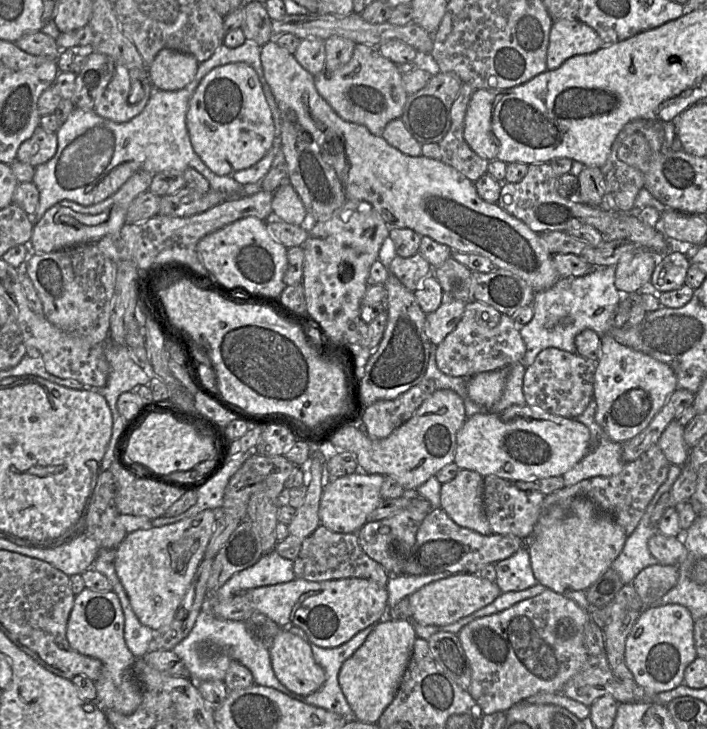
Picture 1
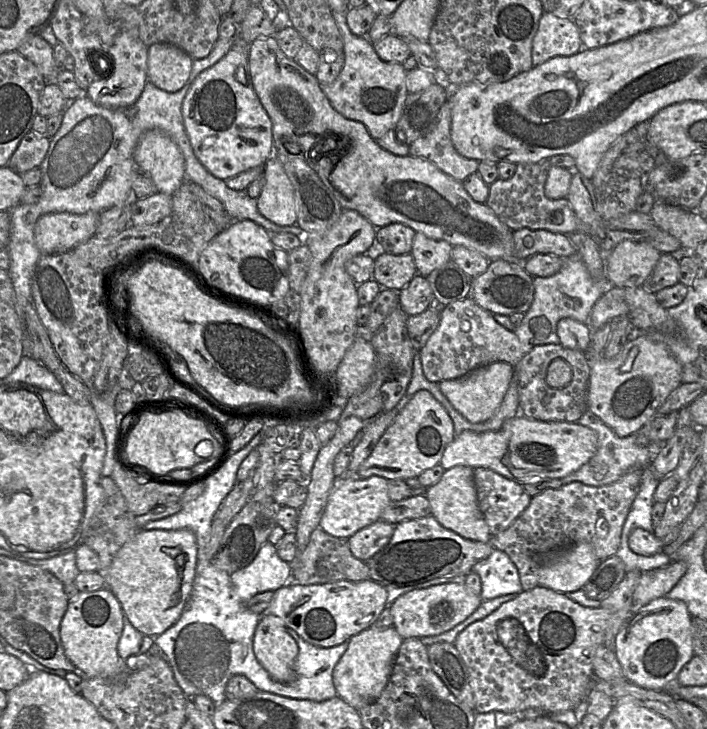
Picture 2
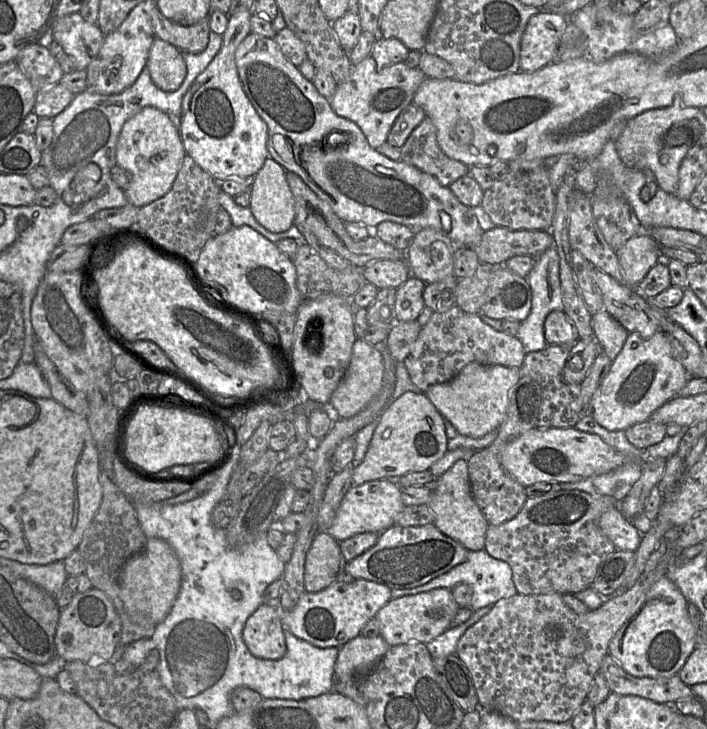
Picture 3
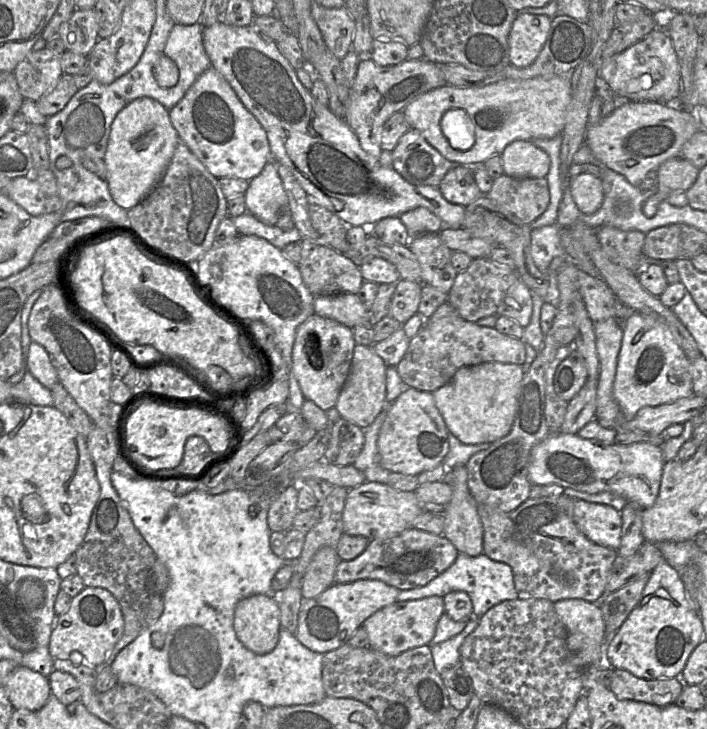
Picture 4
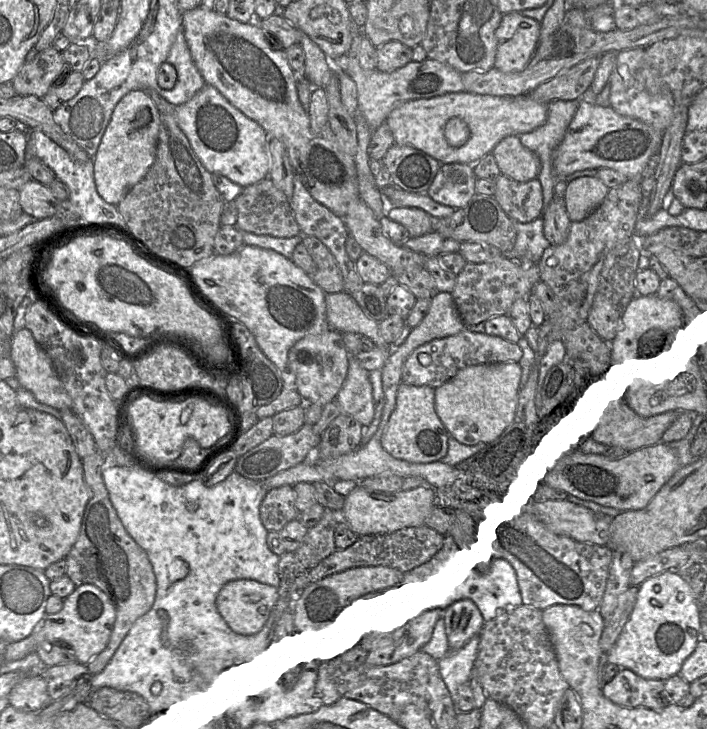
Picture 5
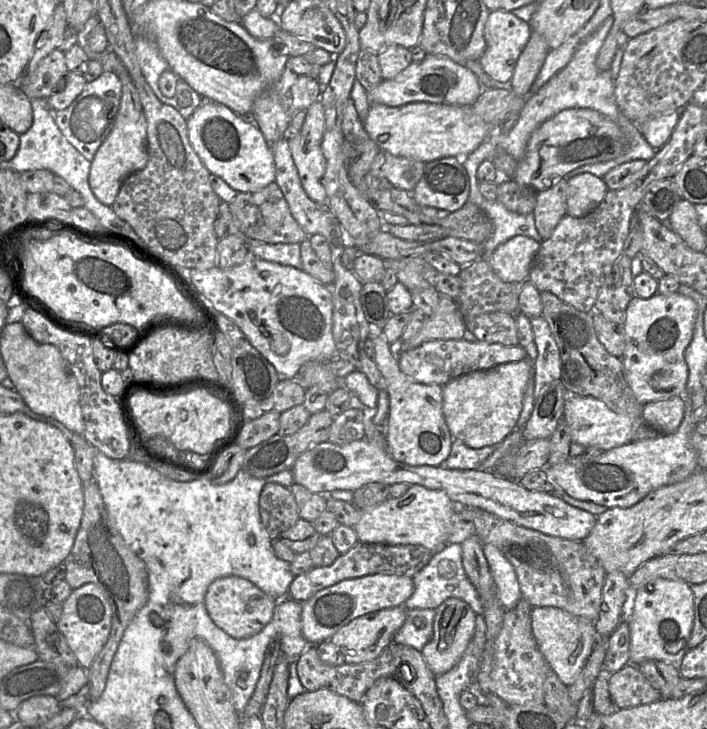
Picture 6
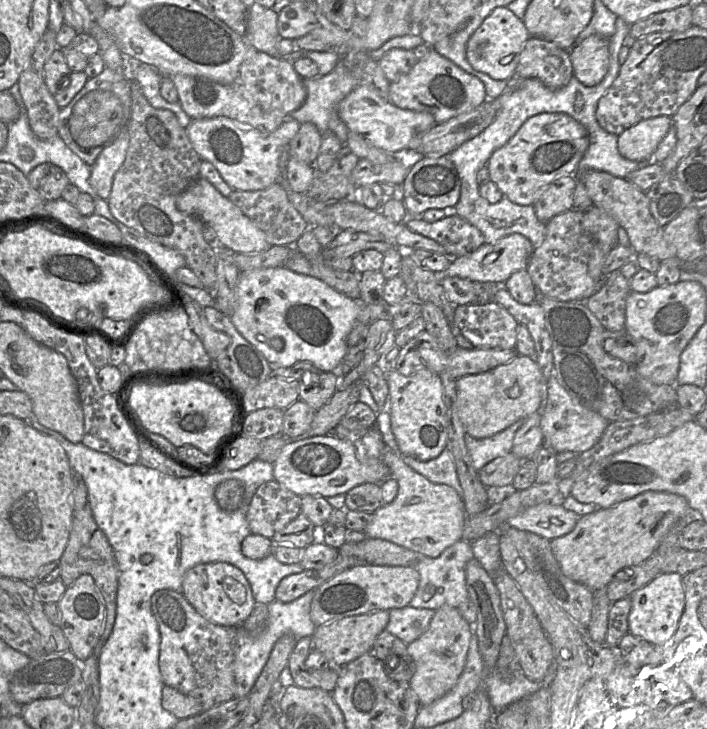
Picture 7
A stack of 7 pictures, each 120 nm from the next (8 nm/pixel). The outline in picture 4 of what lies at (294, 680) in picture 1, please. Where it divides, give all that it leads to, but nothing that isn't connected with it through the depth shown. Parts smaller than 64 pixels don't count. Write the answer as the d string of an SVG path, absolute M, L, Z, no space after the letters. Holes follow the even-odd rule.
M253 594L235 606L234 631L237 639L253 653L270 653L278 644L281 629L277 598Z

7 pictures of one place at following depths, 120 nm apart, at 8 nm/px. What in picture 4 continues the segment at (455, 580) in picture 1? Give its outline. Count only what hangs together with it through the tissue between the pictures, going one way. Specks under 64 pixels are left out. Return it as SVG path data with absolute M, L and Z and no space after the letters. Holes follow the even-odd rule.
M430 596L417 600L396 601L376 611L361 626L368 634L370 648L388 656L398 656L409 649L429 645L443 614L443 597Z

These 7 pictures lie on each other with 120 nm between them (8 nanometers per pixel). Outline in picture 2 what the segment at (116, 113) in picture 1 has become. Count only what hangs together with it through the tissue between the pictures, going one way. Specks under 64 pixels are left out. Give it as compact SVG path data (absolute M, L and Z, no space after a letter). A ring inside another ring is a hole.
M120 28L113 43L103 46L103 54L106 54L111 61L109 73L105 77L96 79L84 92L95 104L103 107L118 108L134 104L148 81L147 56L148 47L140 40L137 32L129 32Z

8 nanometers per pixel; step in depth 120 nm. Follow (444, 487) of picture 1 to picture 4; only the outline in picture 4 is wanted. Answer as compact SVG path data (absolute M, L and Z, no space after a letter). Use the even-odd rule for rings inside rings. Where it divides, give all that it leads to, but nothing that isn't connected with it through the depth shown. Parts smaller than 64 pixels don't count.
M465 465L448 470L448 483L452 487L452 498L443 513L443 536L459 553L476 557L483 553L483 525L467 485Z

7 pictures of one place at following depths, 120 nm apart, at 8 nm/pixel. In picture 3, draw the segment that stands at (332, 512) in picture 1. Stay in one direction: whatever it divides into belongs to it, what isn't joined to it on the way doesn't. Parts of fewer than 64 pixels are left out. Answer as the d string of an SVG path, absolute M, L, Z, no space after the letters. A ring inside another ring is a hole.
M378 479L353 485L343 497L332 525L326 532L339 543L360 533L382 533L395 525L395 518L404 507L401 488L392 482Z

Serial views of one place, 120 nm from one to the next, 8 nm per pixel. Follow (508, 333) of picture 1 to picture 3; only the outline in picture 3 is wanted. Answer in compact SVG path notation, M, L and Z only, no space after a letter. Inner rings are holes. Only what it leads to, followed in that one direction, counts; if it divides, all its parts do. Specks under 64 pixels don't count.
M454 305L444 312L435 312L430 320L422 326L419 335L413 344L410 353L404 359L403 364L407 369L411 381L425 393L431 386L443 384L451 381L471 362L479 364L499 364L508 367L521 367L525 358L521 341L516 337L497 331L488 324L484 323L479 314L471 314L462 311Z

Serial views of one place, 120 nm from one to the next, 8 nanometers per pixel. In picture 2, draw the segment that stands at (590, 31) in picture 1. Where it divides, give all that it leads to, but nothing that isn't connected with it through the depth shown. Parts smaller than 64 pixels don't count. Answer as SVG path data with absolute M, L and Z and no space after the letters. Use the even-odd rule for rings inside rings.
M543 12L532 40L533 66L553 57L571 56L582 48L579 30L572 19Z

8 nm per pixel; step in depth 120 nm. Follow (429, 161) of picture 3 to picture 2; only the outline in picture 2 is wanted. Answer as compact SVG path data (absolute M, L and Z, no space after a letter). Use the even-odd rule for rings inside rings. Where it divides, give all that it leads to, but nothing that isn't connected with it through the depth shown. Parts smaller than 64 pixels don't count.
M448 100L437 114L434 128L409 145L409 155L424 158L455 180L463 181L477 172L479 161L460 155L451 140L451 104Z

